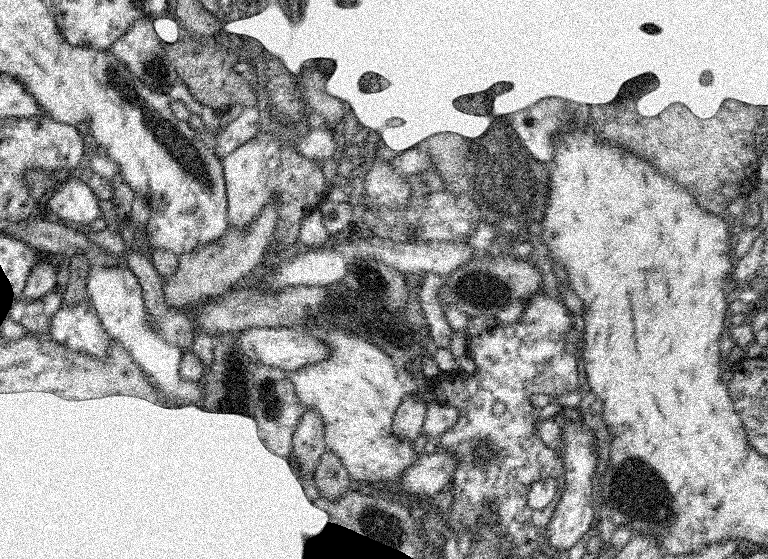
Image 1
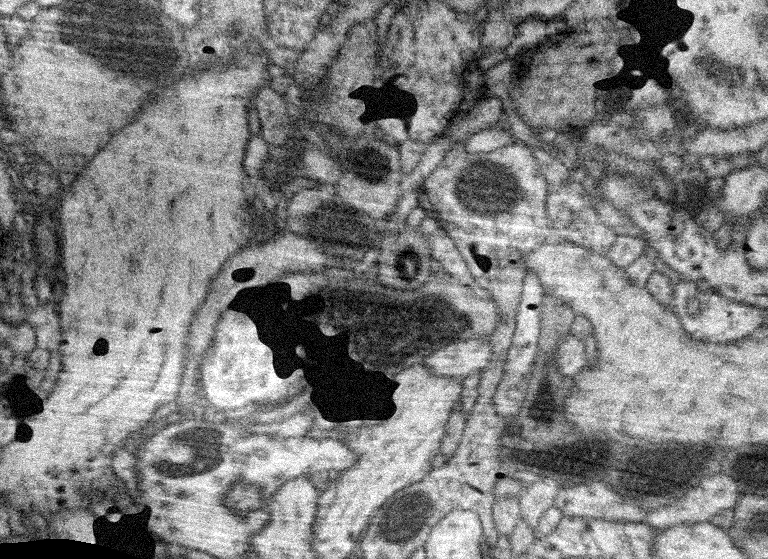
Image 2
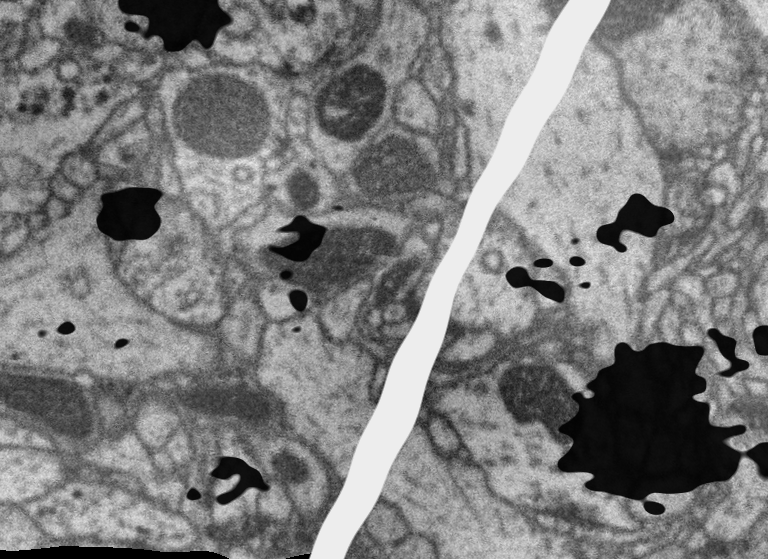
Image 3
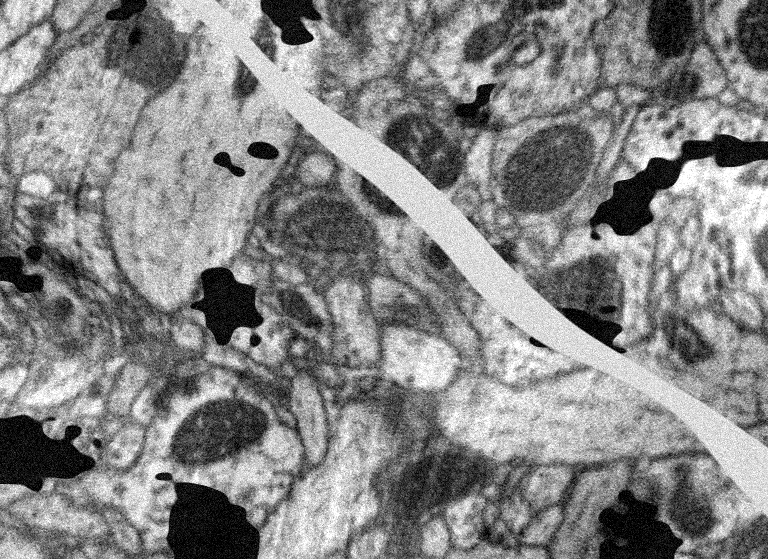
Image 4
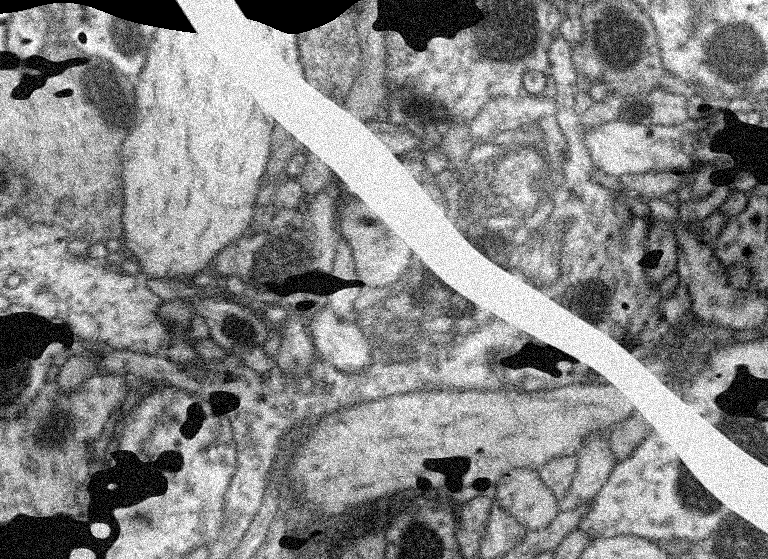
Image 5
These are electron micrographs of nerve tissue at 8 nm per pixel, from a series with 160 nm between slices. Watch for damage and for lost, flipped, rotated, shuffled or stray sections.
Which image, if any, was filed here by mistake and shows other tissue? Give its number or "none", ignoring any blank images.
none

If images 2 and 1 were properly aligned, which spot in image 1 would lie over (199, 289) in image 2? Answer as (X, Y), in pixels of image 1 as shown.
(588, 284)

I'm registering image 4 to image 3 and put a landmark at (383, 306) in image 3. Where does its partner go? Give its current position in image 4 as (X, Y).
(338, 362)

